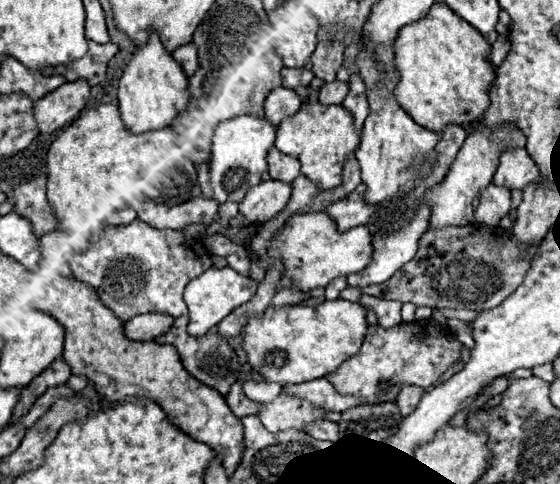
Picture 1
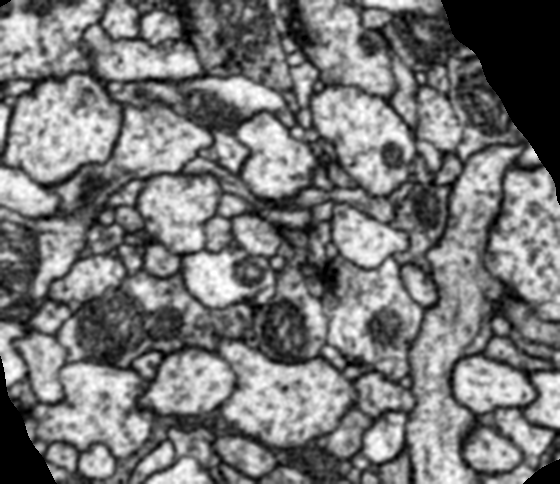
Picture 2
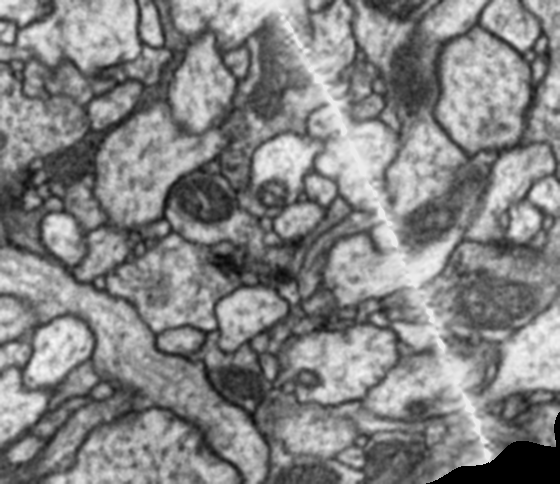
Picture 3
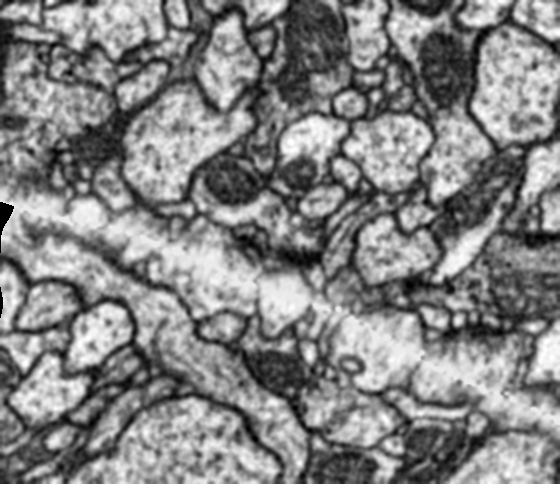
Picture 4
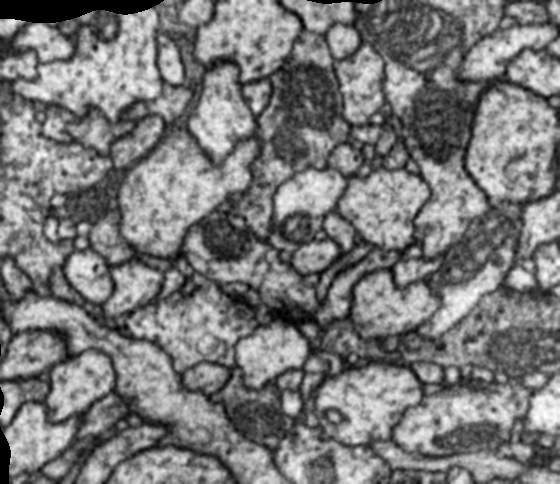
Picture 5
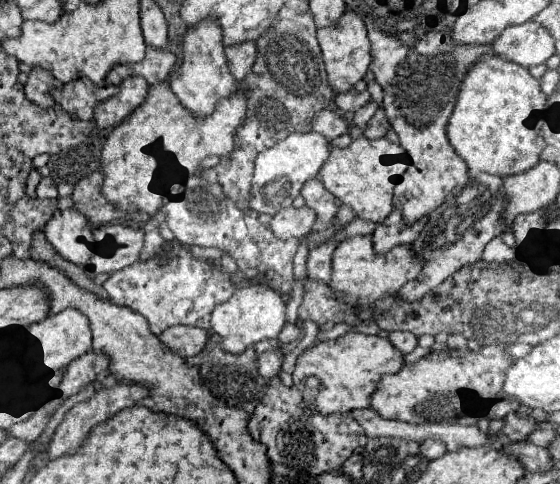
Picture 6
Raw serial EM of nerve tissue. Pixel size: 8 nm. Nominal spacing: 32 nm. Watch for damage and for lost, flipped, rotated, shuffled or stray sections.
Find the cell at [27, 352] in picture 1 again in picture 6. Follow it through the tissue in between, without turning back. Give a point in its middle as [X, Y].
[55, 342]

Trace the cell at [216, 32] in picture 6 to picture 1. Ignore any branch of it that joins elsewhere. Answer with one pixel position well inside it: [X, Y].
[154, 90]

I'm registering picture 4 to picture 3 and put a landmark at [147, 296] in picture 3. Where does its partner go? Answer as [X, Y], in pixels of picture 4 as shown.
[187, 281]

